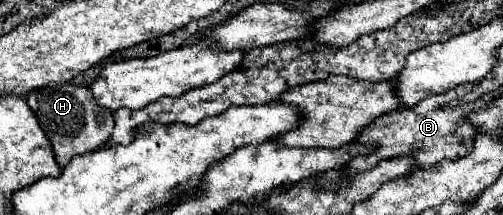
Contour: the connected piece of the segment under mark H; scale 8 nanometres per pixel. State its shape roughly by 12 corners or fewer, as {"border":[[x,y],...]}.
{"border":[[51,84],[27,104],[59,166],[103,148],[113,112],[85,86]]}

